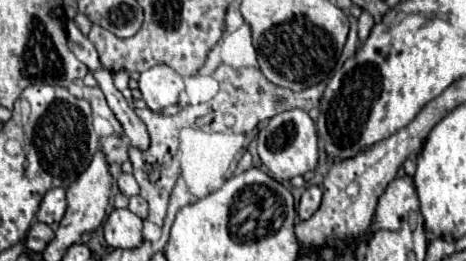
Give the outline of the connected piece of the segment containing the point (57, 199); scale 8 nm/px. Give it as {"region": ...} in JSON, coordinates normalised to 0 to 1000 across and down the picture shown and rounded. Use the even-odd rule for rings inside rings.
{"region":[[[122,716],[122,724],[101,732],[88,770],[88,793],[79,808],[79,839],[88,854],[109,862],[118,847],[131,847],[135,824],[139,824],[139,724]]]}

